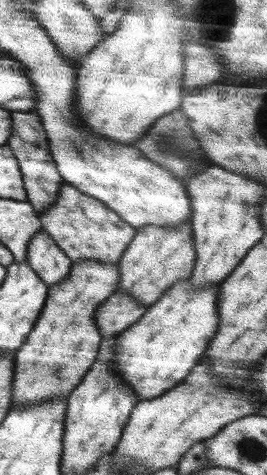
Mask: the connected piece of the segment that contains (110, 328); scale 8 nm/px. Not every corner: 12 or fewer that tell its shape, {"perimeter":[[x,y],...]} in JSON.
{"perimeter":[[119,292],[96,309],[108,339],[140,321],[148,309]]}

